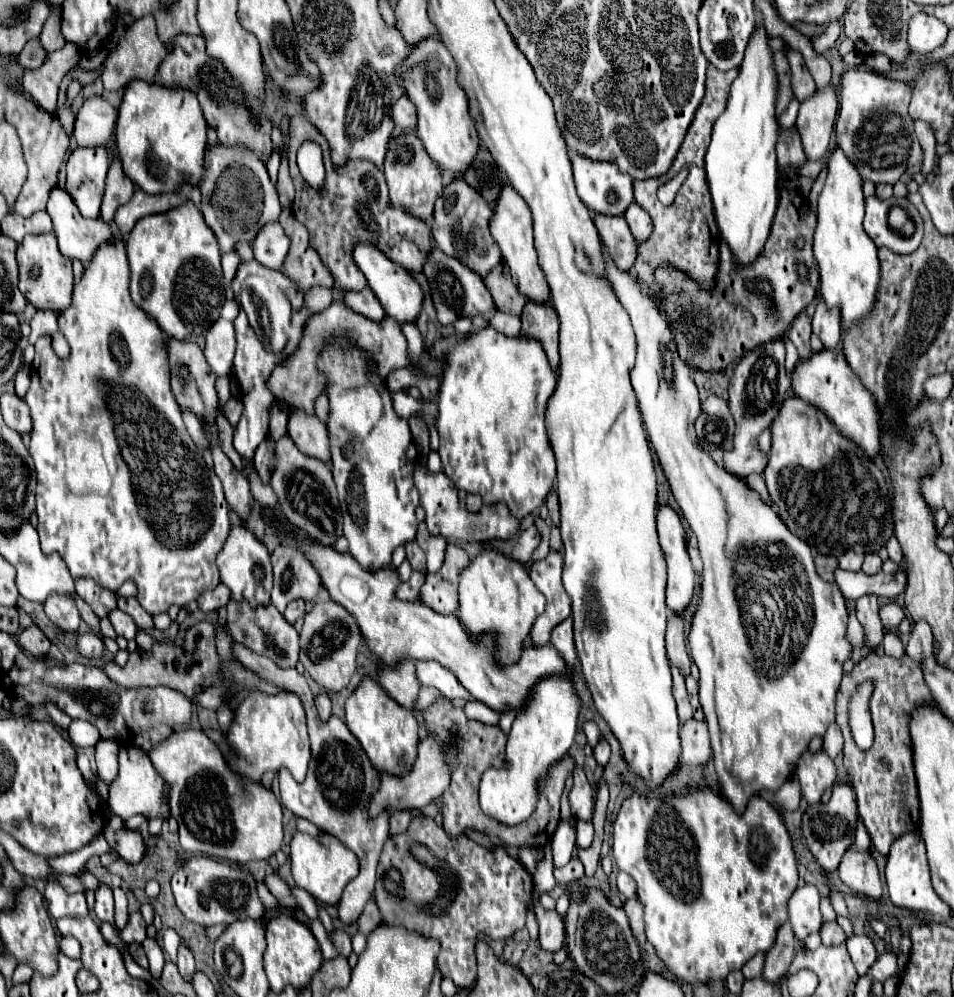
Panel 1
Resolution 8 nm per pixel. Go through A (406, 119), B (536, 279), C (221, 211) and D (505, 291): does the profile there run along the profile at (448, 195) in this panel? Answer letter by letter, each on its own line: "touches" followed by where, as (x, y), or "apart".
A: apart
B: touches (492, 236)
C: apart
D: touches (492, 268)

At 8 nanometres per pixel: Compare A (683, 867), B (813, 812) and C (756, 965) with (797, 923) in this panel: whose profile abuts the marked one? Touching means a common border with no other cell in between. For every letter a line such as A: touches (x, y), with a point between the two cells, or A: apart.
A: touches (787, 904)
B: apart
C: apart

